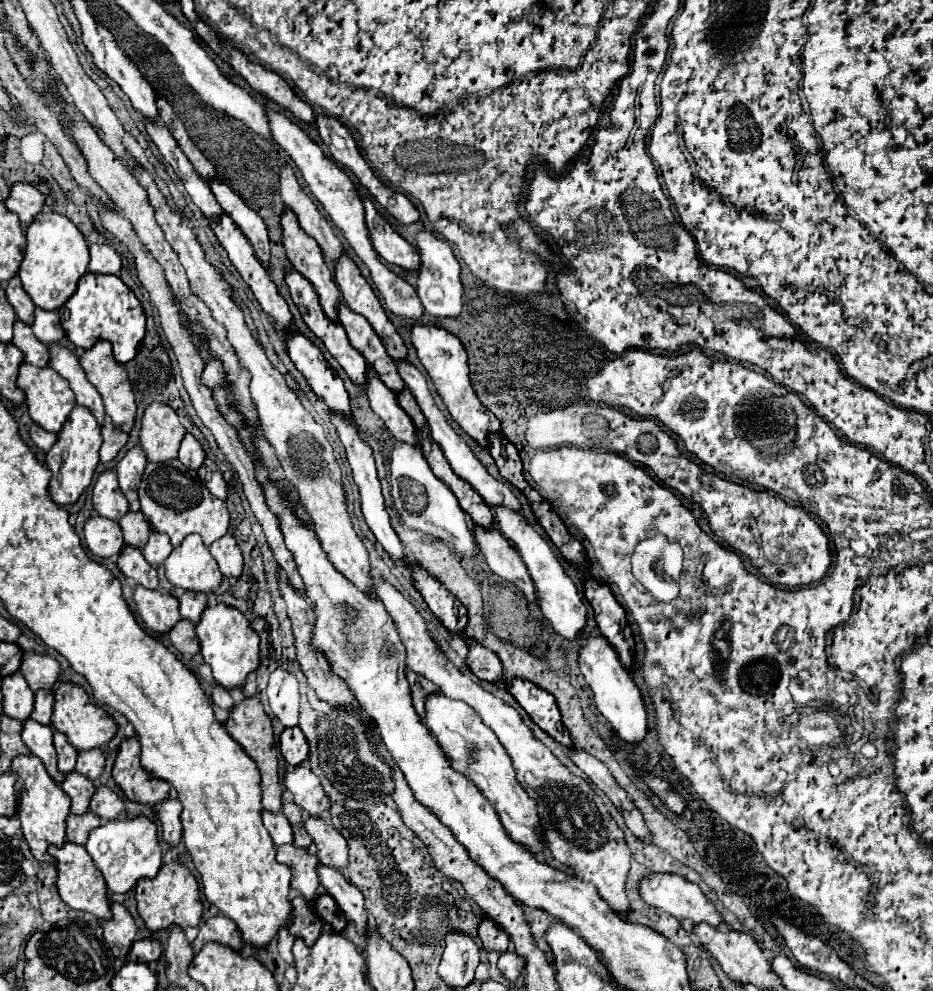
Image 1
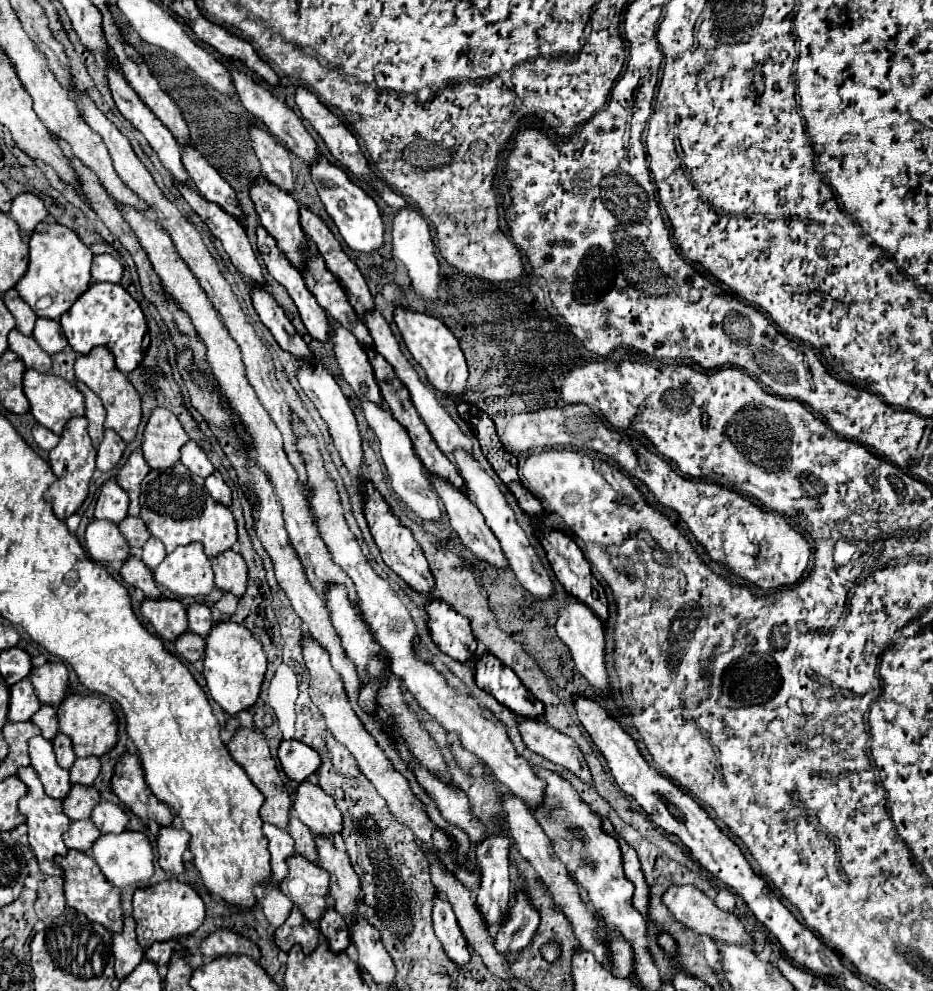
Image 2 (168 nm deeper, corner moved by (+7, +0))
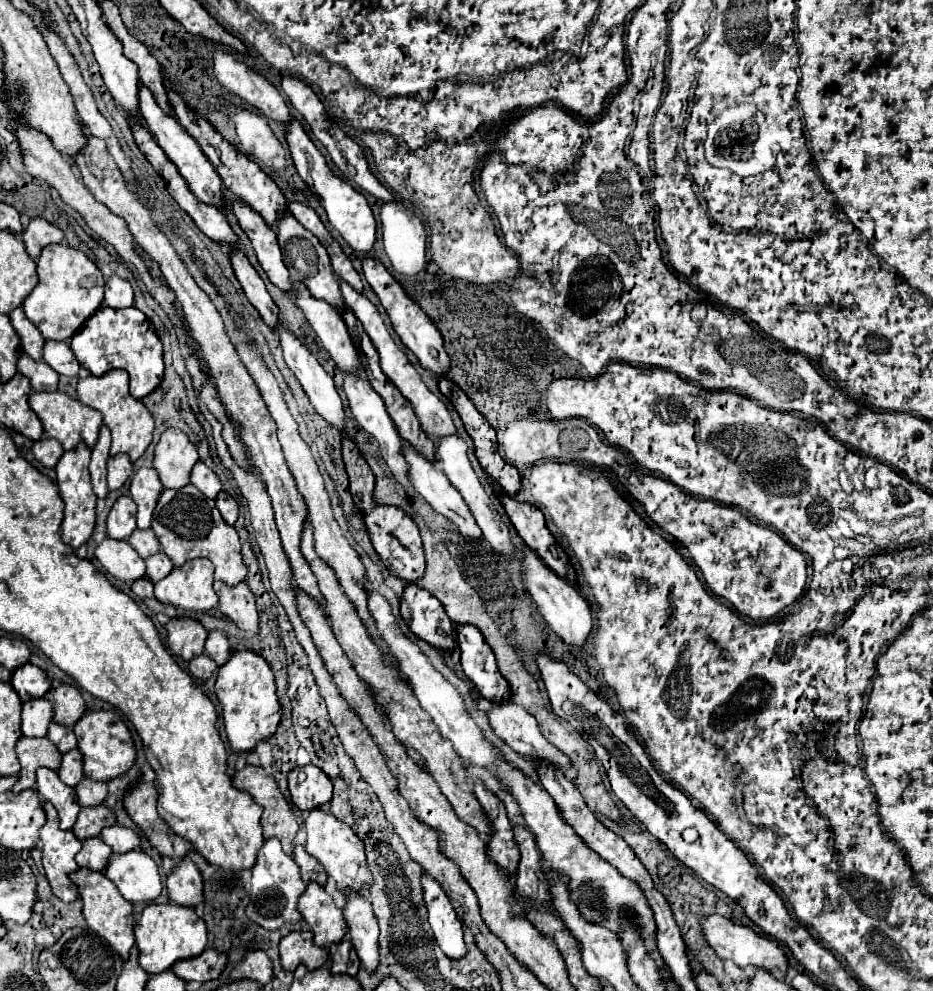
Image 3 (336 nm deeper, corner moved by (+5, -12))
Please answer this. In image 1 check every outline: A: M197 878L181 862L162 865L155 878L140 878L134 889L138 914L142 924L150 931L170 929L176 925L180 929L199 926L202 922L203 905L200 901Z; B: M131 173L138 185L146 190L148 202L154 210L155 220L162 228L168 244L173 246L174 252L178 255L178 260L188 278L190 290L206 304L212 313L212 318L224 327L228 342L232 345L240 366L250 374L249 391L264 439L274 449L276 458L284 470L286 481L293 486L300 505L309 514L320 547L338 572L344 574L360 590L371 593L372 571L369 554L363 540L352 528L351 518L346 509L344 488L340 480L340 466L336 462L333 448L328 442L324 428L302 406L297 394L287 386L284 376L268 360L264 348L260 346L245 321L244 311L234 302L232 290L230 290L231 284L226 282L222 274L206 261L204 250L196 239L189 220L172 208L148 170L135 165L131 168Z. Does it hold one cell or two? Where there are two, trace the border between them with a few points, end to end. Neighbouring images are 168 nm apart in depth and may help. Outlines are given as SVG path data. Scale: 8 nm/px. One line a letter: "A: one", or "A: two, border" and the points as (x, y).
A: one
B: one

